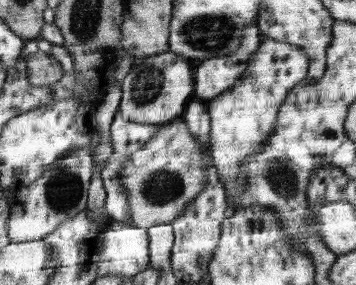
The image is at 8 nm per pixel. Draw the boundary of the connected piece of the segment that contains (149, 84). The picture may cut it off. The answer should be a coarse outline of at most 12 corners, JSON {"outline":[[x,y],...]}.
{"outline":[[168,51],[123,79],[119,112],[166,124],[195,92],[192,69]]}

